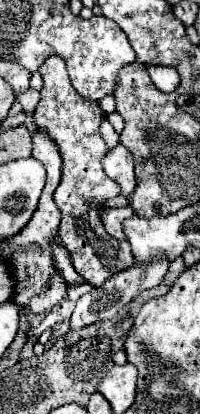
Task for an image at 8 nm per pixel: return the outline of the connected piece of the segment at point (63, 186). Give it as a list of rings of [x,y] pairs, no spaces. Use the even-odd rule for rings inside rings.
[[[47,58],[39,72],[43,76],[45,86],[41,90],[41,102],[33,114],[33,120],[37,130],[45,130],[45,134],[49,134],[49,138],[59,148],[63,160],[63,176],[55,190],[55,204],[61,210],[59,240],[67,248],[77,274],[83,276],[85,282],[101,286],[107,278],[121,270],[127,270],[133,264],[129,242],[115,240],[111,234],[107,234],[101,220],[101,214],[105,210],[103,202],[119,194],[117,182],[111,180],[101,166],[109,148],[101,138],[99,126],[103,124],[107,114],[103,112],[99,102],[91,102],[77,96],[69,82],[65,62],[61,58]]]

